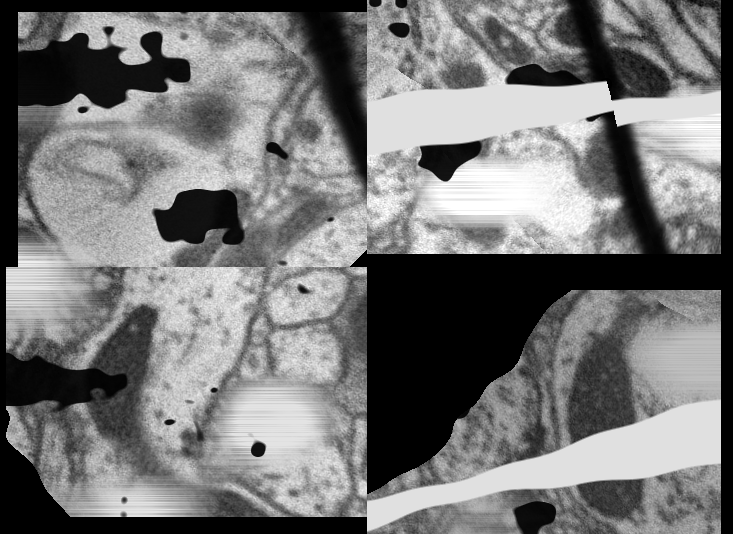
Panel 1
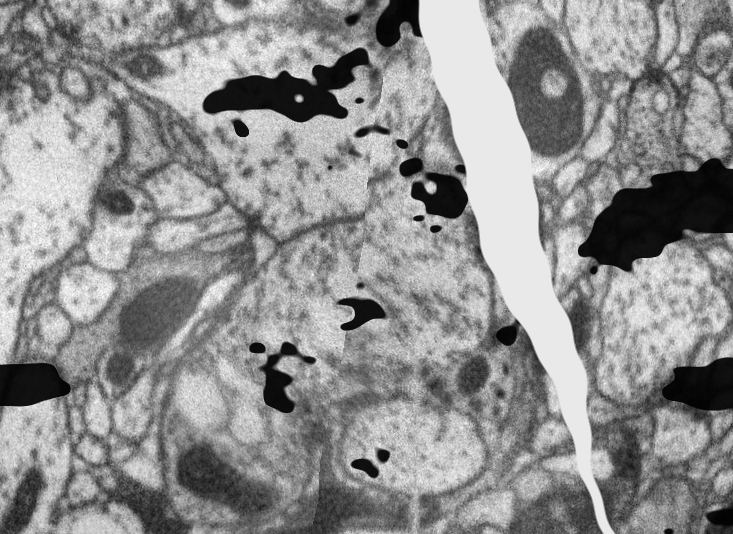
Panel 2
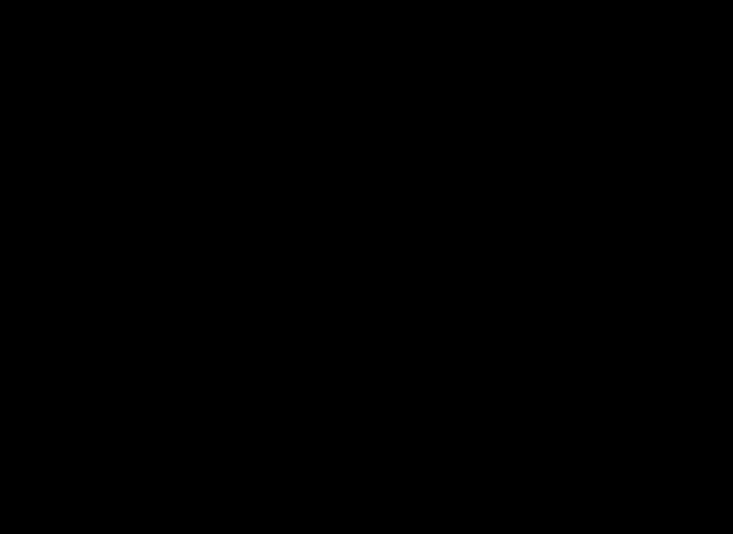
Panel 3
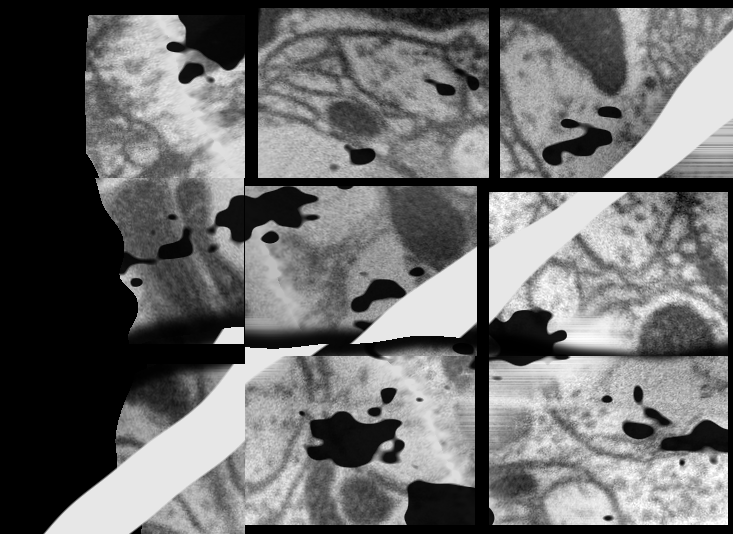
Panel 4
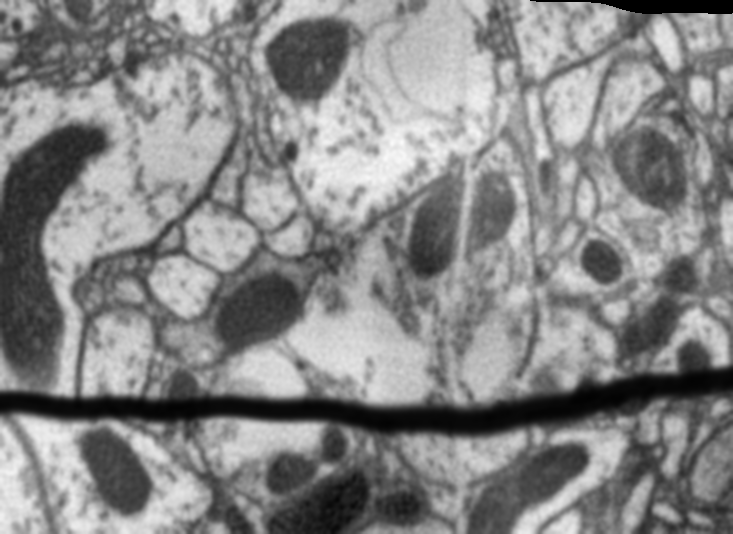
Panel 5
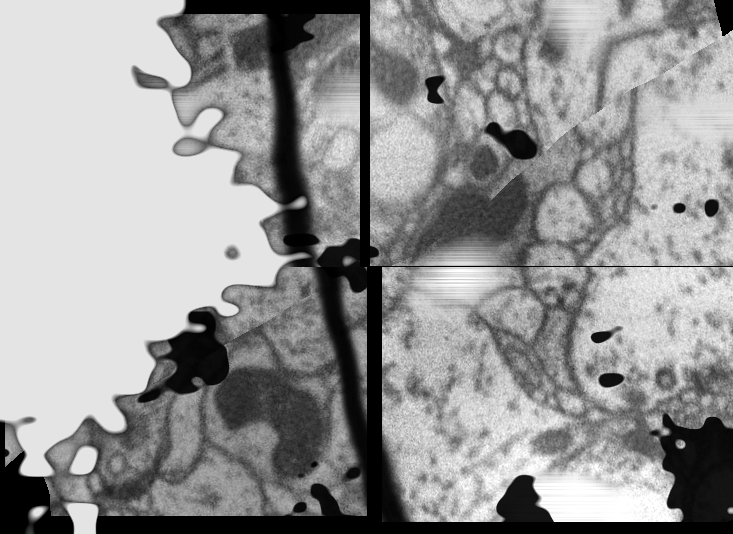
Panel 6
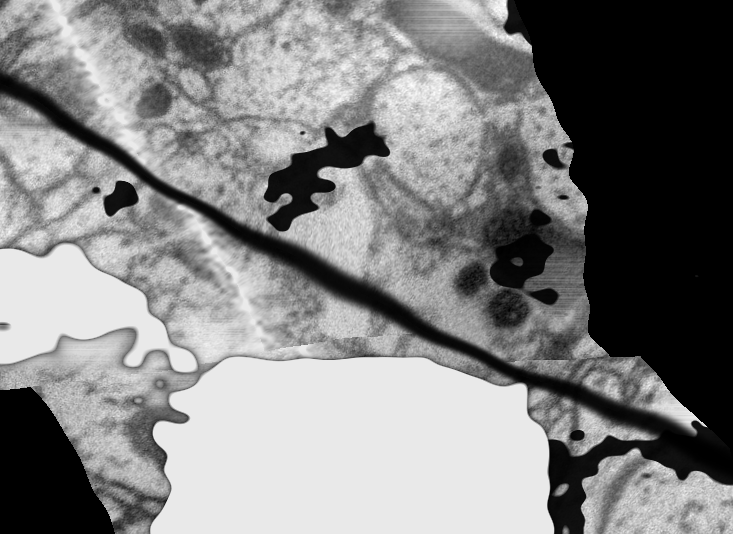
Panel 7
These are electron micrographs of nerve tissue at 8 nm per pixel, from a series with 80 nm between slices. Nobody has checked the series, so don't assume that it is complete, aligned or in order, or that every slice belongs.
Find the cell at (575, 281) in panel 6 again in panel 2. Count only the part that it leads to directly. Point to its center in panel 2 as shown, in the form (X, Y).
(122, 221)

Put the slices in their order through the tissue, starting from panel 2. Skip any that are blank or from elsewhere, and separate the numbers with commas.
2, 6, 7, 5, 4, 1

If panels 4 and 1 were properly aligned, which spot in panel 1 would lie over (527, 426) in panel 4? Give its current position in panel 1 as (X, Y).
(445, 54)

